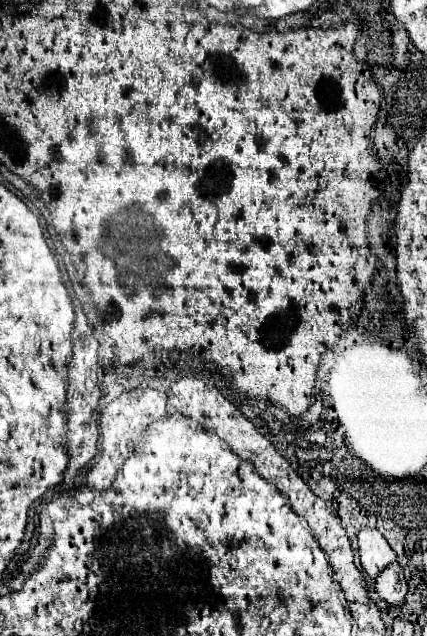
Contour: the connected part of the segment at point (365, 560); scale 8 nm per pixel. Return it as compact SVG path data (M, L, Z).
M364 526L358 532L358 554L364 572L374 580L390 562L396 560L394 550L388 546L386 538L376 530Z

